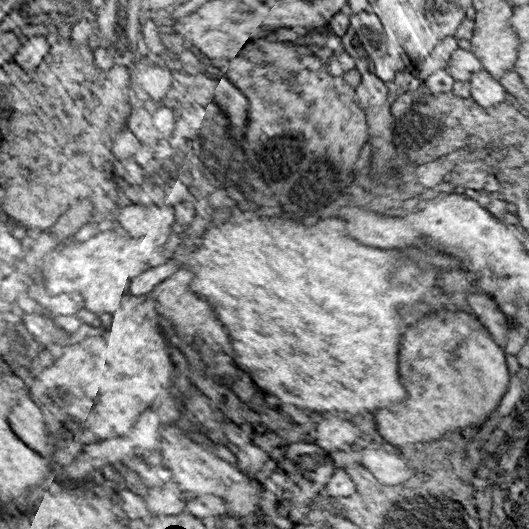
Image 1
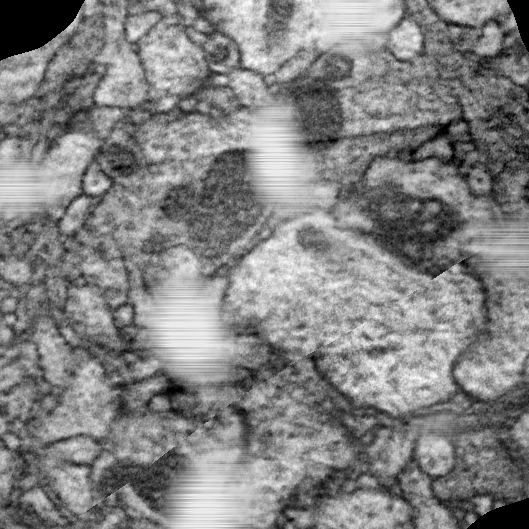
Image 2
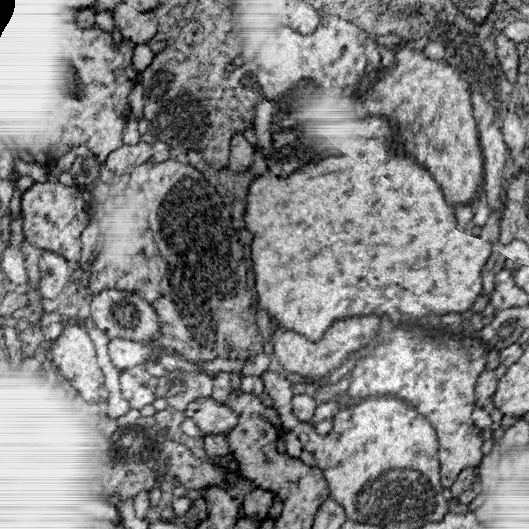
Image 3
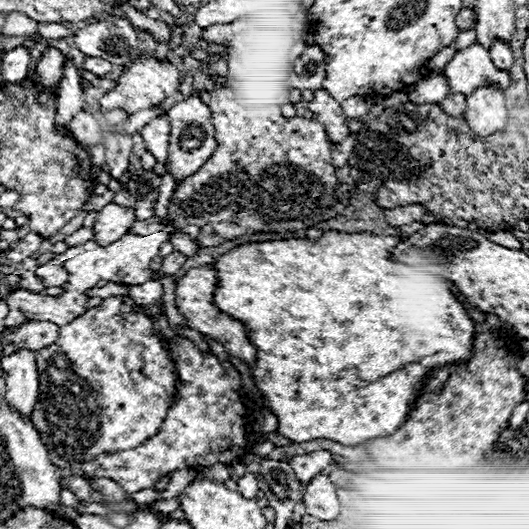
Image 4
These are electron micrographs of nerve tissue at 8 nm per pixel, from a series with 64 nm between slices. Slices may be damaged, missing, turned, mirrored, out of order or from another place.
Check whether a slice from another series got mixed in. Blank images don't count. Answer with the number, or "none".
none

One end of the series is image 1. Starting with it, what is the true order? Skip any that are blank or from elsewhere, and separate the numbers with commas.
1, 4, 3, 2

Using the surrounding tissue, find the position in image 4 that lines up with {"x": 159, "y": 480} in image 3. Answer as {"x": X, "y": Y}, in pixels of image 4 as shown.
{"x": 32, "y": 199}

